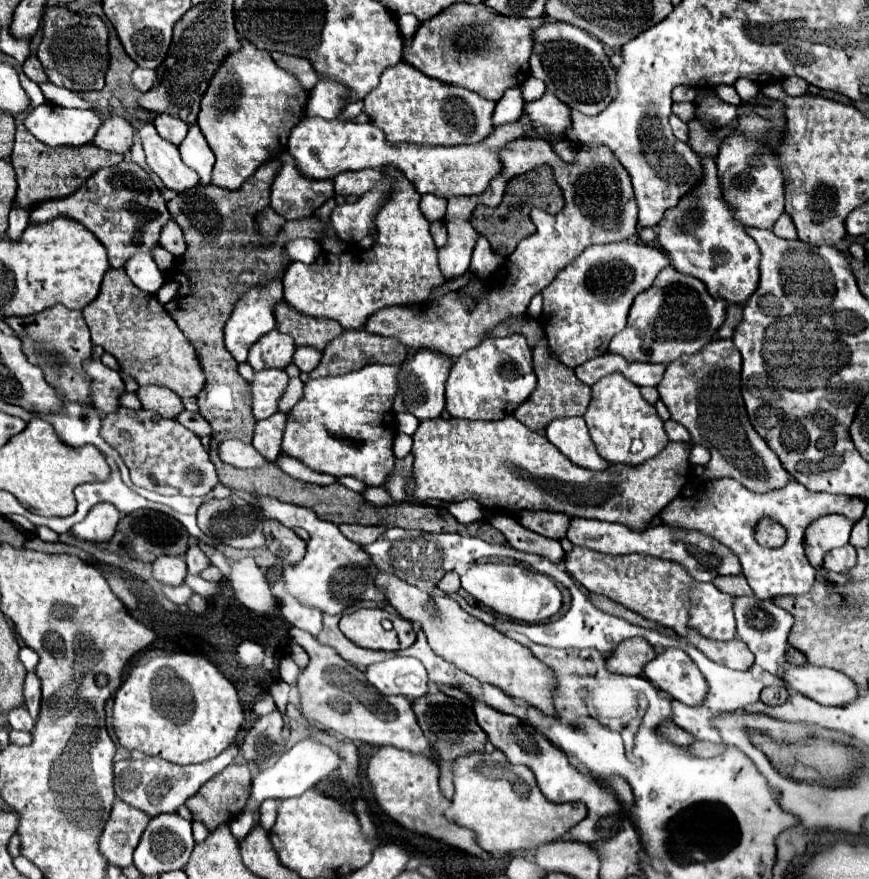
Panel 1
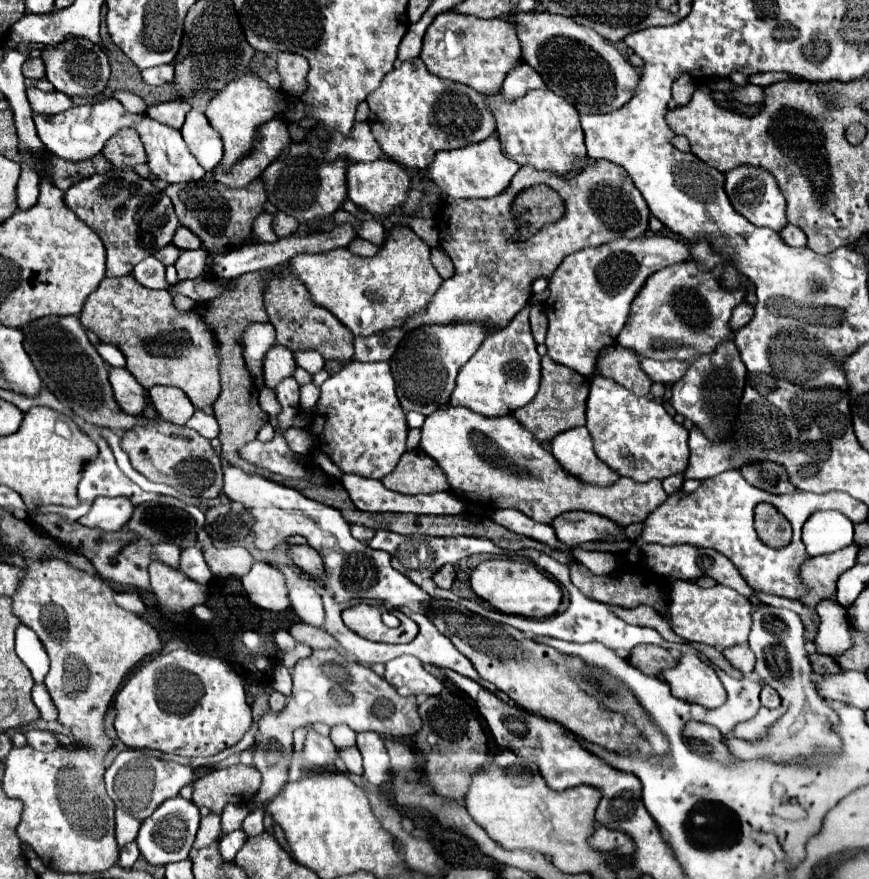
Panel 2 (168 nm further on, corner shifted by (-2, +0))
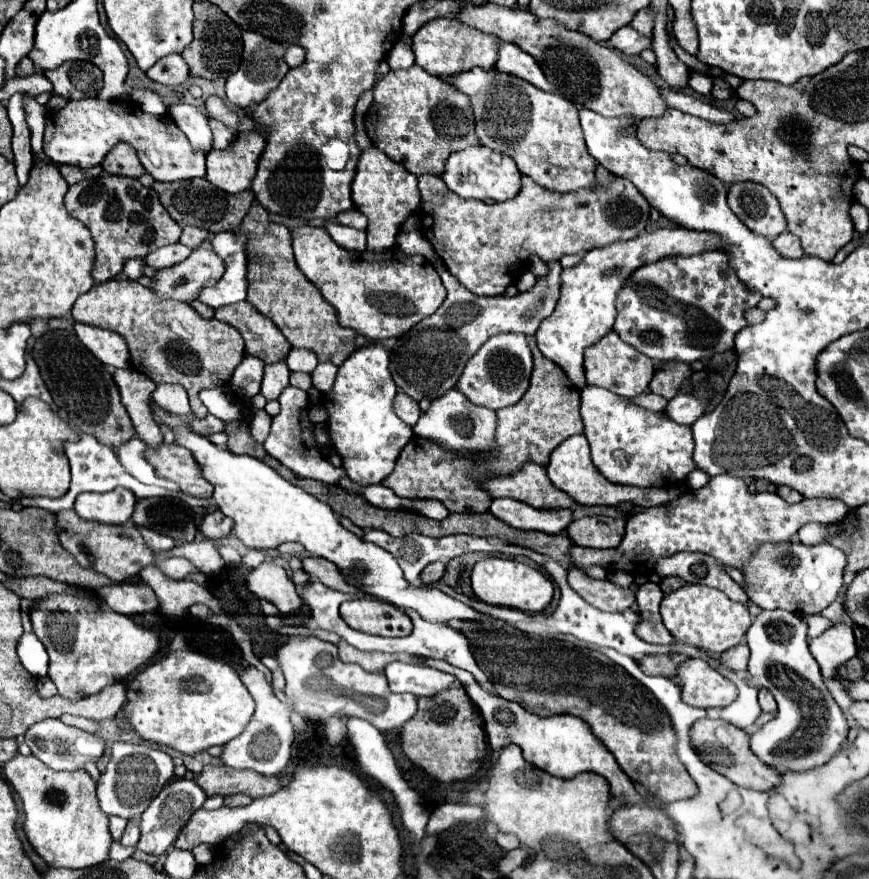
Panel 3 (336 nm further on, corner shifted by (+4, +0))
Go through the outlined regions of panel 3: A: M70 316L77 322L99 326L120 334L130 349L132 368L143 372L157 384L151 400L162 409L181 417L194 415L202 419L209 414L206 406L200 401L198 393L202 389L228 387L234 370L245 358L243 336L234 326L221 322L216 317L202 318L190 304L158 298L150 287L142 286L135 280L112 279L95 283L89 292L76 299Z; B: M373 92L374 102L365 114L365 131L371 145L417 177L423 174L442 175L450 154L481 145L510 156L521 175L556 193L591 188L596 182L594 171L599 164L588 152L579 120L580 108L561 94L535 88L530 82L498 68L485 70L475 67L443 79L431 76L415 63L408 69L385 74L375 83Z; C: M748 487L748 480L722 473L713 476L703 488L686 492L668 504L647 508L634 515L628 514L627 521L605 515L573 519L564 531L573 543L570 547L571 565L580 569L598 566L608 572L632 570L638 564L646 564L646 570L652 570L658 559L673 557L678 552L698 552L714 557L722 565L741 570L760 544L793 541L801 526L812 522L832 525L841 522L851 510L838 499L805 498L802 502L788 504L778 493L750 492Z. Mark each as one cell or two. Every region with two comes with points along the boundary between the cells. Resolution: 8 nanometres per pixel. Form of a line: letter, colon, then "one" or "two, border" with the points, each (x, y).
A: two, border (157, 384), (160, 382), (170, 382), (181, 385), (187, 394), (191, 414)
B: two, border (444, 79), (469, 97), (469, 104), (473, 113), (474, 132), (479, 144)
C: two, border (626, 521), (623, 538), (617, 546), (597, 548), (573, 545)

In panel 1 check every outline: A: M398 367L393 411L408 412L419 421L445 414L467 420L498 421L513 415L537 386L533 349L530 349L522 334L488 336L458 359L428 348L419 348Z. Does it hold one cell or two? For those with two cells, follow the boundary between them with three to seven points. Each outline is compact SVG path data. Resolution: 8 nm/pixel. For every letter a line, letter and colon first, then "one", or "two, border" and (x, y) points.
A: two, border (455, 359), (449, 370), (444, 387), (444, 410), (446, 413)

